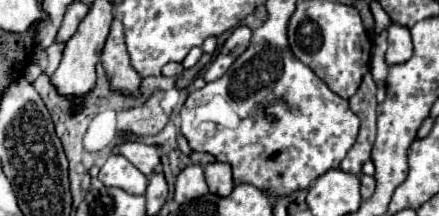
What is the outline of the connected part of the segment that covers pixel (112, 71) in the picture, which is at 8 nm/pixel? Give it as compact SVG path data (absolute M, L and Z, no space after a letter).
M114 19L110 25L110 33L102 51L102 65L114 91L138 95L138 85L142 77L130 65L130 57L124 45L124 29L118 19Z

